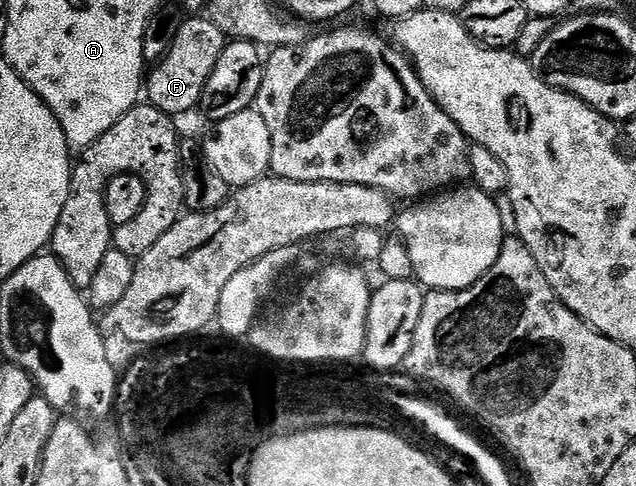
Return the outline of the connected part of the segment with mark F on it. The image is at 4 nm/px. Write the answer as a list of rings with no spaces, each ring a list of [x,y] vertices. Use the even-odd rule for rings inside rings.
[[[208,18],[183,19],[166,57],[149,69],[148,79],[144,84],[149,103],[171,118],[179,118],[178,116],[185,112],[197,109],[202,103],[204,85],[208,82],[212,70],[216,70],[216,62],[227,43],[228,37],[222,33],[220,26],[216,26]]]

